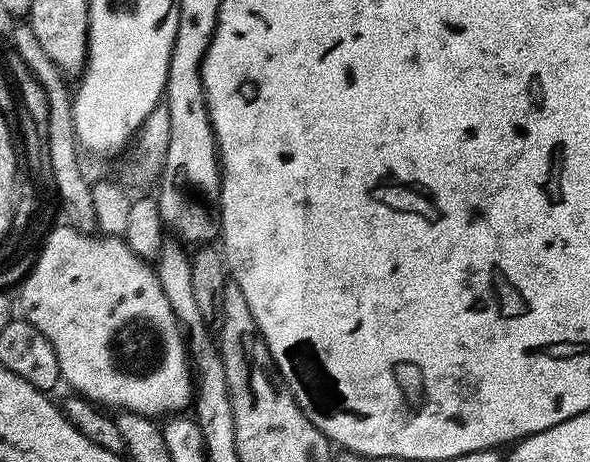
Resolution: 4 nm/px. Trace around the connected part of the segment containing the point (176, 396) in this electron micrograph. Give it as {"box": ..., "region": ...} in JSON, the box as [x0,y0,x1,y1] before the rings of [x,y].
{"box":[17,224,193,420],"region":[[[62,224],[44,240],[43,251],[40,252],[39,258],[37,254],[34,259],[31,272],[23,279],[19,292],[17,302],[21,307],[22,317],[29,324],[33,324],[33,328],[37,328],[37,332],[41,332],[45,336],[45,340],[49,340],[53,344],[53,352],[57,352],[57,364],[62,381],[68,382],[75,389],[72,391],[78,397],[87,398],[100,408],[110,408],[115,412],[128,410],[134,414],[144,414],[146,418],[156,420],[162,419],[164,416],[178,415],[180,412],[186,411],[183,410],[186,406],[188,409],[192,405],[193,371],[191,358],[187,354],[187,341],[183,338],[183,329],[179,327],[179,321],[169,300],[165,300],[165,292],[159,283],[156,267],[149,264],[148,259],[138,258],[128,248],[122,237],[96,236],[94,233],[83,234],[68,224]]]}

